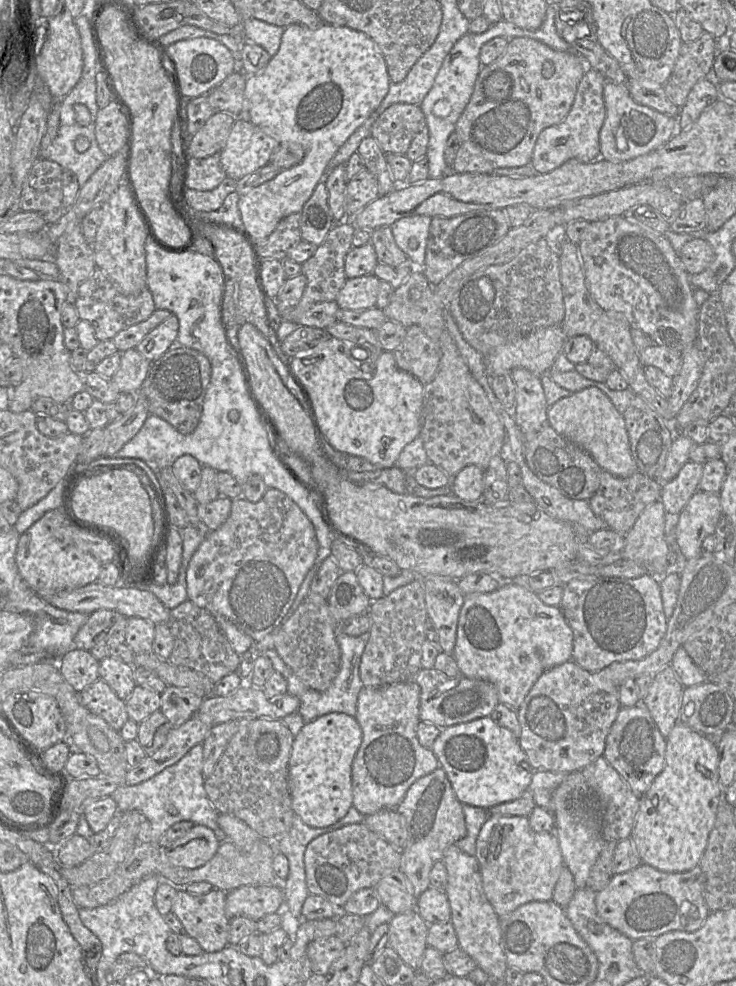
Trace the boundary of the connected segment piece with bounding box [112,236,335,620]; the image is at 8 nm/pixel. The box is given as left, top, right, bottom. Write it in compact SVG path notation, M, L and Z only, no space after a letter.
M153 236L146 239L145 262L147 289L153 297L155 308L170 311L179 320L177 340L170 349L186 347L205 355L211 364L211 380L199 424L193 433L181 434L165 420L150 414L139 432L112 457L140 459L158 472L161 468L171 467L179 457L191 455L202 466L231 474L241 486L250 476L259 475L268 489L280 490L291 498L311 520L319 548L316 564L306 575L292 607L285 616L286 620L311 592L311 582L317 570L317 563L331 556L331 543L335 539L334 530L324 515L323 500L316 491L292 474L278 459L270 444L268 428L280 441L279 436L254 400L242 362L229 344L222 323L224 276L219 263L214 257L194 251L167 252Z

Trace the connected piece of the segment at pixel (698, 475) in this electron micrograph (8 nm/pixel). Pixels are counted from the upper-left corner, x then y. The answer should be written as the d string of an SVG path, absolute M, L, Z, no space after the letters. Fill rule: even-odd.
M687 462L675 478L664 484L660 501L669 514L679 514L691 497L700 490L699 484L703 474L703 464Z

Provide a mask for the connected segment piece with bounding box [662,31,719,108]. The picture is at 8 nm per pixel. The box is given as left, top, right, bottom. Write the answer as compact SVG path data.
M704 31L701 37L692 42L683 42L672 73L662 86L666 96L678 107L683 107L693 86L701 79L712 77L712 66L719 44L717 39Z

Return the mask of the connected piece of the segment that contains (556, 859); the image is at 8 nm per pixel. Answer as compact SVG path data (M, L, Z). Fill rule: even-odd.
M488 816L476 840L475 858L480 866L485 895L500 918L530 902L552 901L555 885L565 867L556 834L534 831L528 816Z

